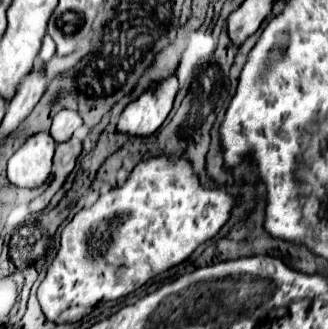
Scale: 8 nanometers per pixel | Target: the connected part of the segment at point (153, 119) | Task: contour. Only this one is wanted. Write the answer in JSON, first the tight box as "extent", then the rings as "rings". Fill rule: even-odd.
{"extent":[118,72,178,136],"rings":[[[174,72],[166,80],[152,84],[140,98],[130,102],[118,120],[118,130],[134,136],[150,136],[154,134],[168,112],[172,110],[172,102],[178,92],[178,74]]]}

